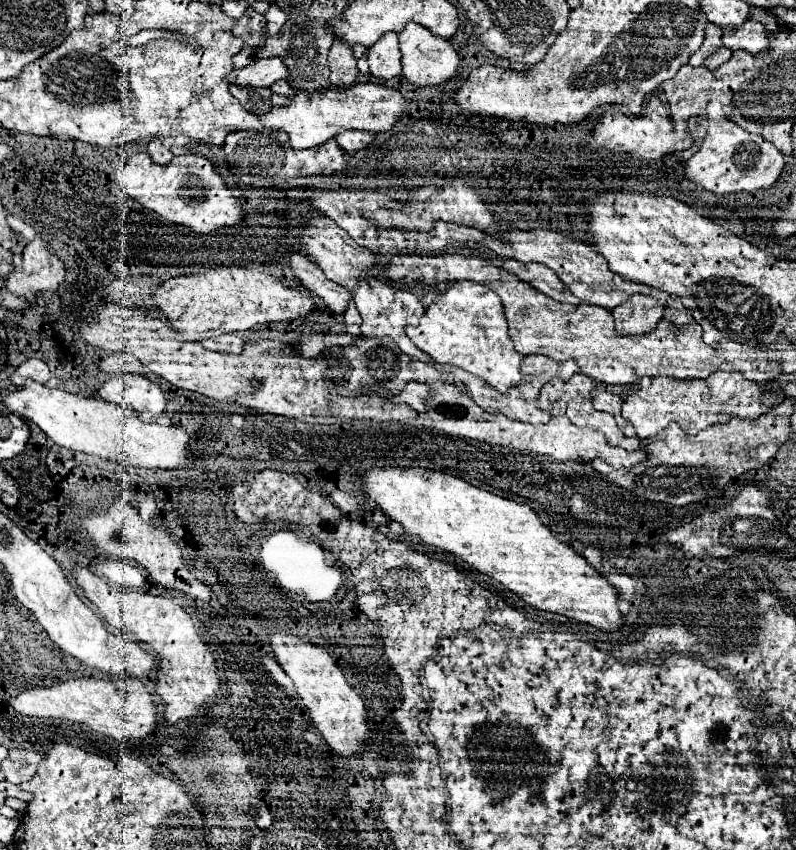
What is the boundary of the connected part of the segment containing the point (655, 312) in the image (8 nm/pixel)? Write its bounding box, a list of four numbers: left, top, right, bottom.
[615,295,663,335]

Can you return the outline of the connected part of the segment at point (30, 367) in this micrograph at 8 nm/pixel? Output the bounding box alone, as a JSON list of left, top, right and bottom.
[11,359,51,387]

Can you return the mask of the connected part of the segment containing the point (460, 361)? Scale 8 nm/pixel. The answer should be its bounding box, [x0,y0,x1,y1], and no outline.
[405,281,523,393]

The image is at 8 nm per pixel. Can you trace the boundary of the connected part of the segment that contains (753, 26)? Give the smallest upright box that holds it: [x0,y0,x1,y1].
[723,19,769,55]

